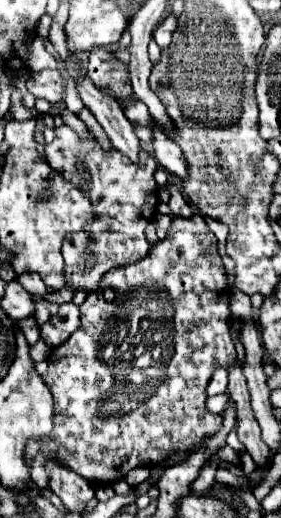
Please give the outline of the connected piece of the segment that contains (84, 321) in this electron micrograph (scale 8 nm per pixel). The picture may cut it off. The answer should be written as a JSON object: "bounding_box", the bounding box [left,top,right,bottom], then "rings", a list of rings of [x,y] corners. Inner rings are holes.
{"bounding_box":[25,215,237,488],"rings":[[[202,215],[175,217],[165,240],[159,242],[157,248],[147,254],[147,258],[105,274],[101,280],[101,290],[113,288],[115,298],[111,302],[105,300],[101,290],[87,296],[81,306],[79,328],[63,346],[55,348],[47,356],[49,372],[43,376],[43,380],[53,394],[53,441],[43,438],[41,442],[31,442],[25,448],[37,452],[33,456],[33,470],[29,472],[31,482],[35,482],[37,488],[47,486],[49,474],[45,470],[45,462],[51,458],[59,460],[63,466],[65,460],[77,460],[77,468],[69,470],[95,484],[111,484],[127,476],[129,470],[117,470],[123,468],[123,462],[131,470],[141,464],[159,464],[171,454],[191,450],[195,440],[215,434],[221,428],[221,414],[213,414],[205,406],[207,384],[213,376],[213,370],[229,368],[235,362],[237,352],[229,334],[231,310],[227,278],[221,256],[215,253],[217,238],[205,224]]]}

